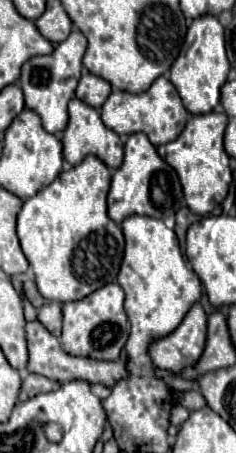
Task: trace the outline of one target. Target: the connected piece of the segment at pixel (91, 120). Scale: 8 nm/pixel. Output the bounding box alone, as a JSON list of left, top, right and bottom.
[62,98,124,168]

